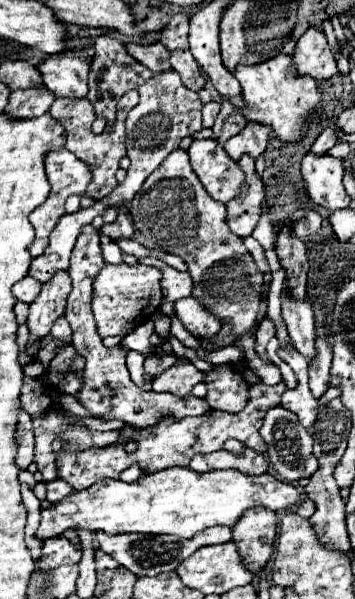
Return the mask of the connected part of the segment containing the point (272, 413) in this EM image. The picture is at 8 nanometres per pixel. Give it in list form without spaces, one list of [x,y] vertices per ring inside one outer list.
[[[276,406],[276,408],[268,410],[266,418],[264,418],[264,426],[260,428],[260,436],[268,444],[268,460],[270,460],[272,468],[286,482],[298,482],[302,478],[310,478],[318,470],[318,460],[316,460],[316,456],[312,452],[312,436],[298,422],[294,412],[286,410],[282,406]]]

